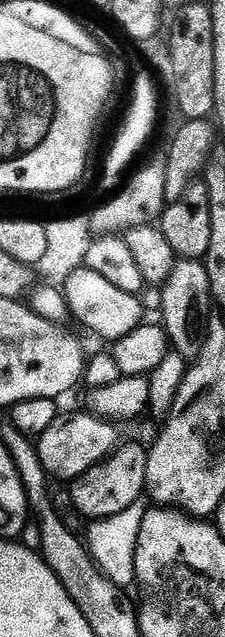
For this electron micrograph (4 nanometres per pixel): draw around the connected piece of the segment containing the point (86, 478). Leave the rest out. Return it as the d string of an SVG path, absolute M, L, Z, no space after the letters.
M123 444L111 453L107 459L100 461L70 485L69 499L76 513L88 516L94 522L113 518L113 514L121 514L121 510L129 510L137 498L145 494L145 466L147 465L147 448L139 444Z

